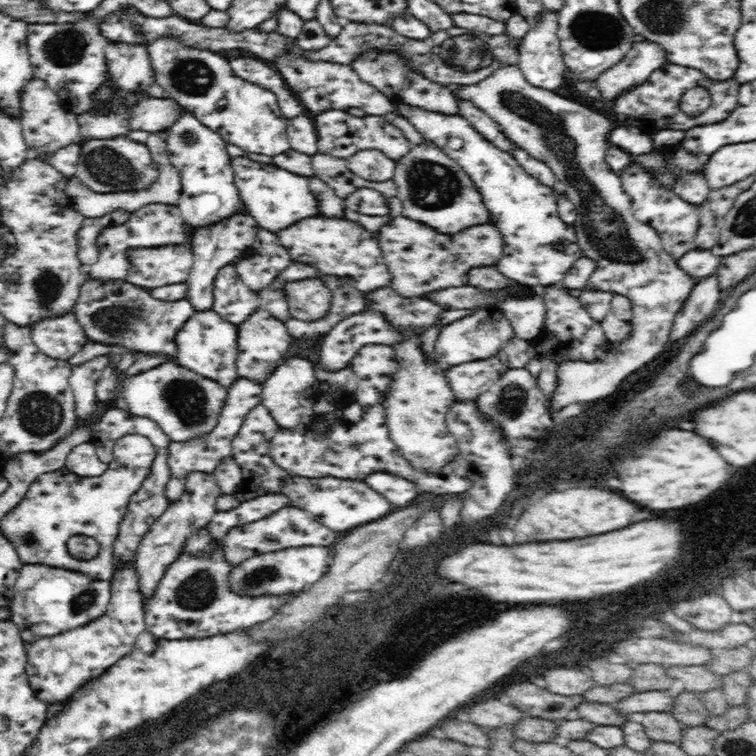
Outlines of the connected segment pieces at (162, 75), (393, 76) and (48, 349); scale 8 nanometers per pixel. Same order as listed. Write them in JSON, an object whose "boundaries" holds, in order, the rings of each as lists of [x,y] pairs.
{"boundaries":[[[[174,35],[161,36],[146,45],[154,69],[155,84],[164,88],[169,99],[173,99],[185,110],[194,114],[204,126],[220,134],[226,143],[235,144],[246,154],[252,152],[252,154],[266,154],[271,157],[285,153],[291,148],[286,136],[287,118],[282,116],[280,106],[276,102],[277,97],[270,90],[234,75],[229,60],[223,53],[196,49],[182,43]]],[[[366,50],[354,62],[350,62],[350,66],[356,70],[356,74],[364,82],[374,86],[374,88],[378,88],[378,91],[388,96],[392,102],[403,102],[408,106],[428,110],[428,112],[460,114],[458,101],[456,101],[456,97],[450,92],[450,88],[447,88],[446,85],[434,84],[434,82],[430,82],[430,79],[426,80],[423,74],[412,74],[412,70],[408,72],[409,66],[407,65],[407,61],[393,52]]],[[[72,311],[38,320],[30,326],[30,336],[42,354],[56,360],[68,361],[89,342]]]]}

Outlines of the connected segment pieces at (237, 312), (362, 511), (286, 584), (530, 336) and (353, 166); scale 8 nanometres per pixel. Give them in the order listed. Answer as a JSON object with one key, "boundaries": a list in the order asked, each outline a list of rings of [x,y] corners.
{"boundaries":[[[[235,265],[224,266],[214,278],[214,306],[222,318],[238,325],[260,307],[258,293],[250,290],[240,278]]],[[[296,476],[284,484],[282,492],[292,500],[294,506],[306,510],[314,518],[318,518],[320,523],[326,524],[328,528],[332,528],[336,532],[378,520],[380,516],[386,516],[396,509],[394,506],[390,506],[390,502],[382,494],[374,492],[372,488],[368,488],[360,480],[336,480],[332,476],[326,476],[326,478],[300,478],[300,476]]],[[[302,546],[268,554],[256,554],[240,564],[232,565],[228,585],[232,591],[242,596],[298,594],[325,576],[329,568],[330,554],[332,552],[328,546]]],[[[532,296],[532,298],[510,298],[506,300],[504,304],[490,304],[490,306],[484,306],[484,308],[494,307],[510,320],[516,337],[529,342],[535,341],[535,339],[542,336],[542,328],[544,328],[544,314],[546,314],[546,308],[544,308],[544,302],[540,296]]],[[[360,150],[347,161],[350,172],[370,182],[384,182],[394,176],[394,161],[379,150]]]]}

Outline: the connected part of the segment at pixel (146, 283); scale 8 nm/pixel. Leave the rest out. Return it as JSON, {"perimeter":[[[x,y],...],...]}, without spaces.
{"perimeter":[[[168,245],[162,248],[130,248],[130,270],[124,280],[150,289],[185,283],[193,266],[191,247]]]}

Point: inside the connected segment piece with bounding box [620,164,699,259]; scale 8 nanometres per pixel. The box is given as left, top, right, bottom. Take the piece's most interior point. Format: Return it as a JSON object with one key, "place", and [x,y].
{"place":[676,220]}

